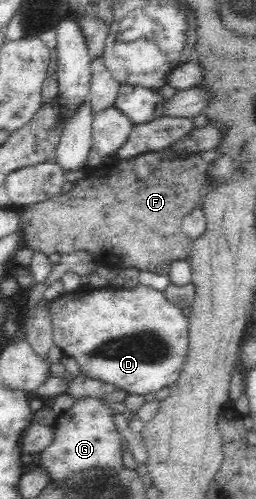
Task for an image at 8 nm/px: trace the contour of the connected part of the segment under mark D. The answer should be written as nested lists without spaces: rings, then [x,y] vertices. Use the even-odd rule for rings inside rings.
[[[139,284],[130,289],[93,288],[91,292],[80,287],[72,293],[47,300],[46,315],[53,328],[53,344],[63,355],[76,361],[80,373],[89,379],[115,384],[131,395],[147,395],[173,385],[179,377],[189,343],[189,323],[181,309],[171,305],[162,291]]]

